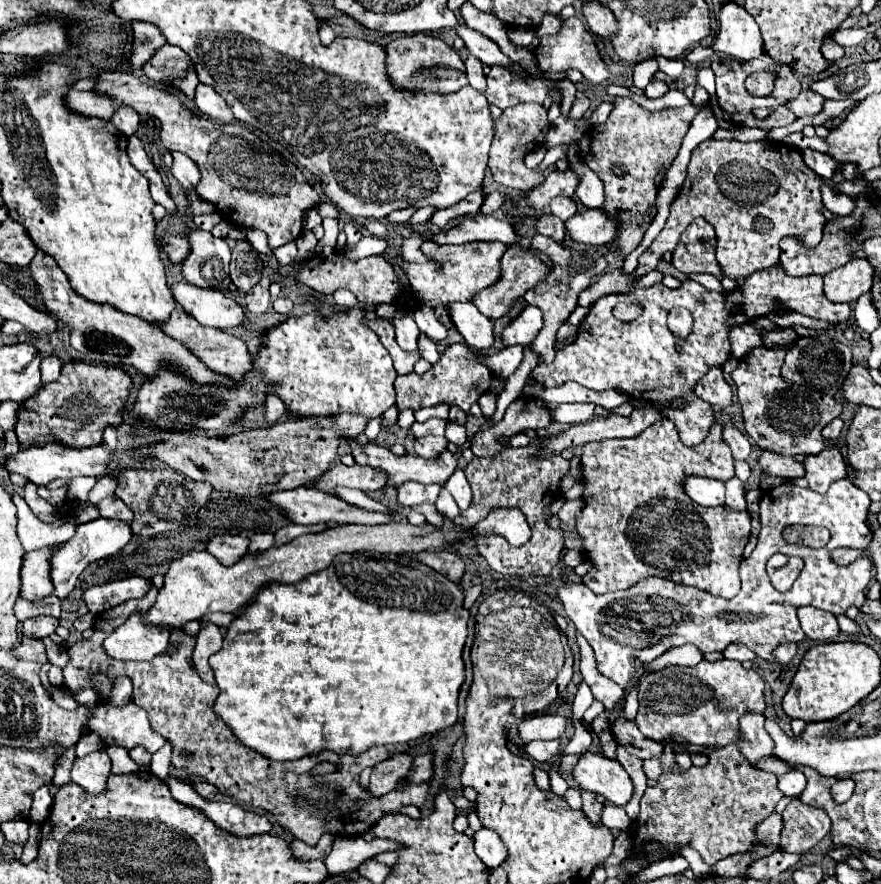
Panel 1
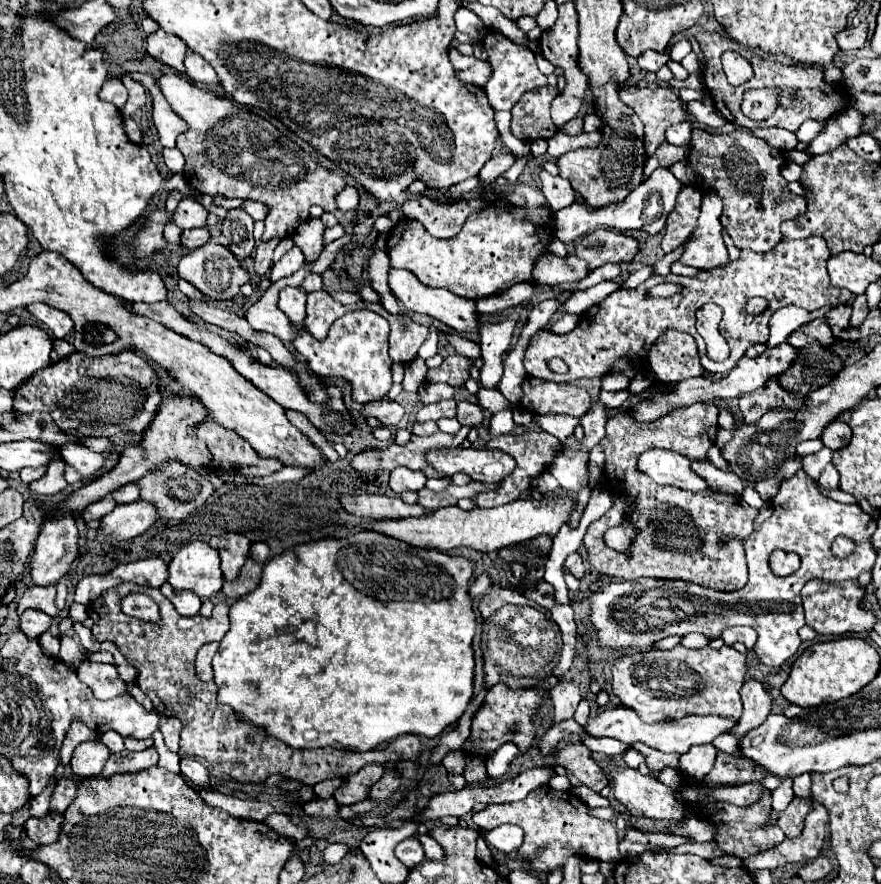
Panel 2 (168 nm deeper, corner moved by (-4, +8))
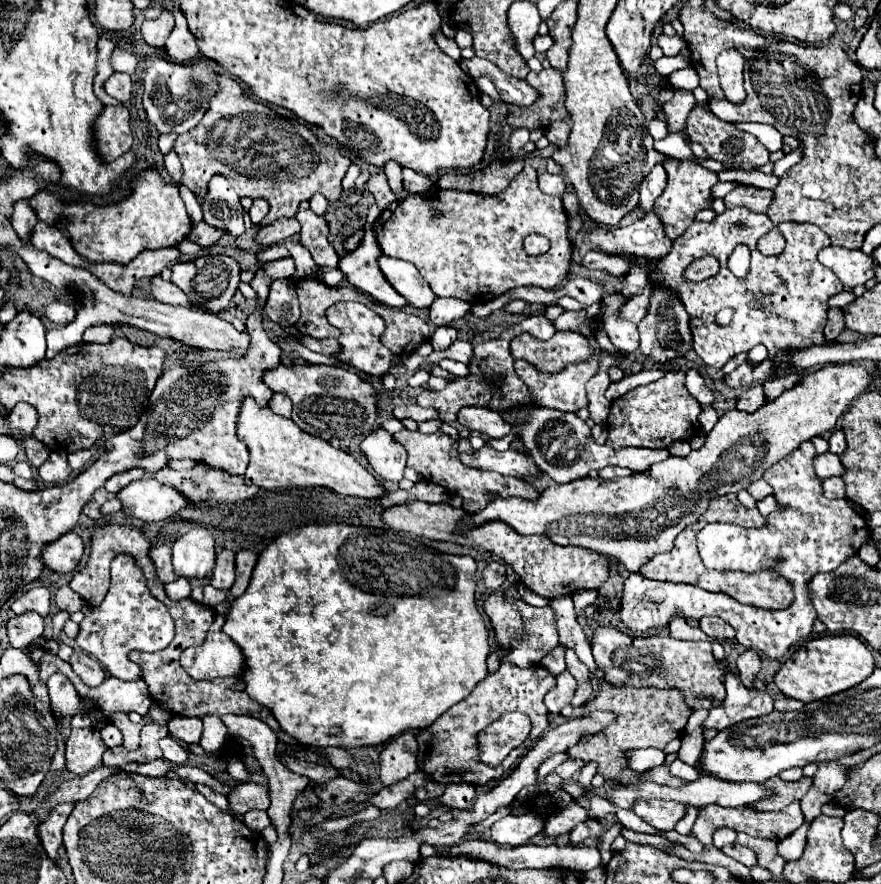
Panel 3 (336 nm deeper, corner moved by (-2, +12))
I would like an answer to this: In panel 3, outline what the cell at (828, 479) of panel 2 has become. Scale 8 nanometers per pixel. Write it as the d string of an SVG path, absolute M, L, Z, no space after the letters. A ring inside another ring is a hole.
M831 476L823 480L823 490L827 498L845 498L845 482L841 476Z

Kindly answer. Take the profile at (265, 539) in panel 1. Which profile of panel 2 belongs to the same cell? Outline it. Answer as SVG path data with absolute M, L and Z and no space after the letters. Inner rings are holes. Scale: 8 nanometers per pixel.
M247 558L245 566L241 568L241 576L233 582L225 582L221 592L225 594L225 598L237 600L237 598L253 592L257 588L259 580L261 580L261 566L257 562L253 562L251 558Z

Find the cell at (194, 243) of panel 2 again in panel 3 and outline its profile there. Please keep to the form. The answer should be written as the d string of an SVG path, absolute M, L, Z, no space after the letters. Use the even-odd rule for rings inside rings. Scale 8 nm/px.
M199 222L191 228L191 234L187 236L187 240L199 244L199 246L213 246L225 232L219 228L211 228L207 222Z

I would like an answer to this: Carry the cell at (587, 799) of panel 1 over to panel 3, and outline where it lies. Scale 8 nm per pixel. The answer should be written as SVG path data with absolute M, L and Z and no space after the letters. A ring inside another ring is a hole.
M603 682L597 698L587 702L583 714L591 710L611 710L617 714L617 722L603 732L583 738L575 748L569 748L567 754L571 760L597 762L597 774L605 780L611 780L617 770L625 768L625 752L631 748L663 748L673 738L679 738L681 730L687 724L691 710L687 708L679 690L657 690L657 688L615 688Z

